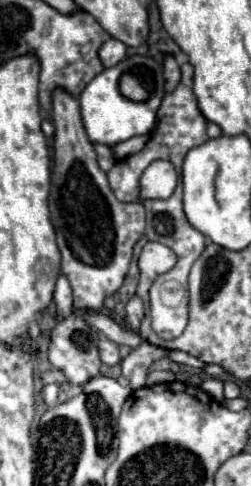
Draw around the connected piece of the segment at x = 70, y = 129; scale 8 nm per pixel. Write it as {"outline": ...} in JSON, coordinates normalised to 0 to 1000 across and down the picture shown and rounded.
{"outline":[[[247,183],[215,187],[207,204],[207,249],[223,261],[215,274],[215,348],[207,348],[207,385],[199,385],[199,447],[223,471],[223,496],[247,521],[247,566],[279,578],[295,607],[295,636],[319,640],[398,640],[414,632],[414,615],[454,607],[510,562],[510,545],[526,533],[526,512],[574,479],[574,426],[558,418],[478,418],[422,368],[422,356],[390,344],[382,311],[359,286],[343,282],[319,216],[311,208],[255,191]]]}

